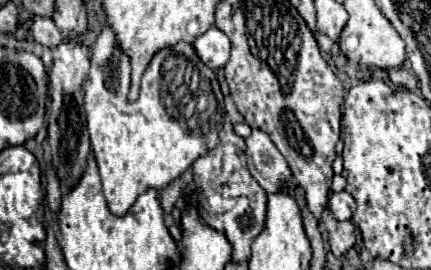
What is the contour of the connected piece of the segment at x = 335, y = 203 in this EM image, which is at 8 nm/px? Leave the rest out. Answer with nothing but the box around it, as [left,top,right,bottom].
[330,190,356,220]

